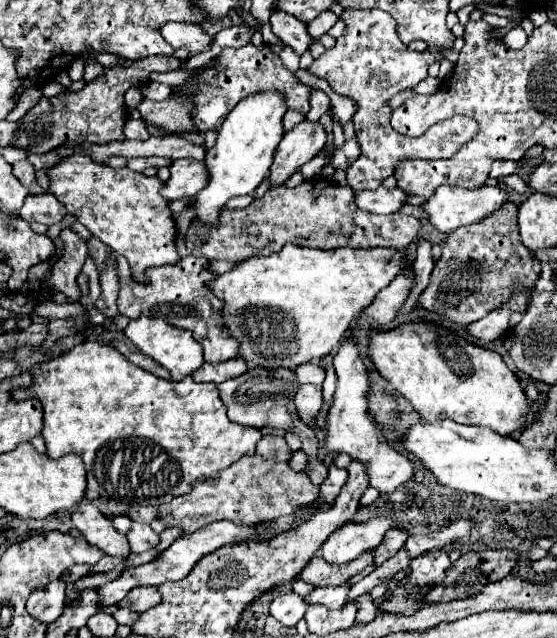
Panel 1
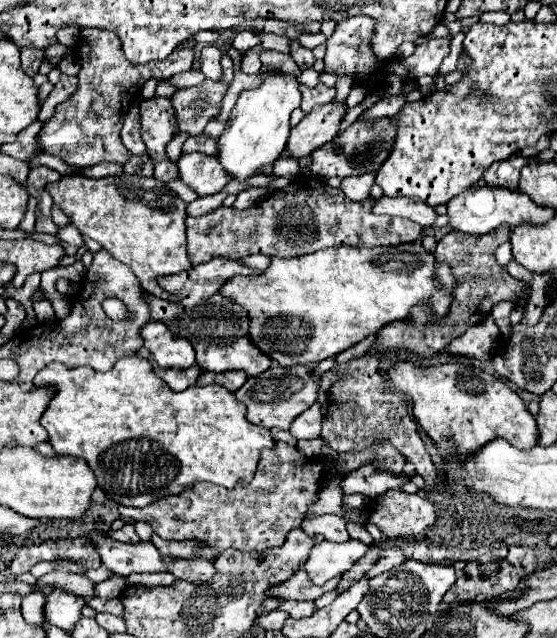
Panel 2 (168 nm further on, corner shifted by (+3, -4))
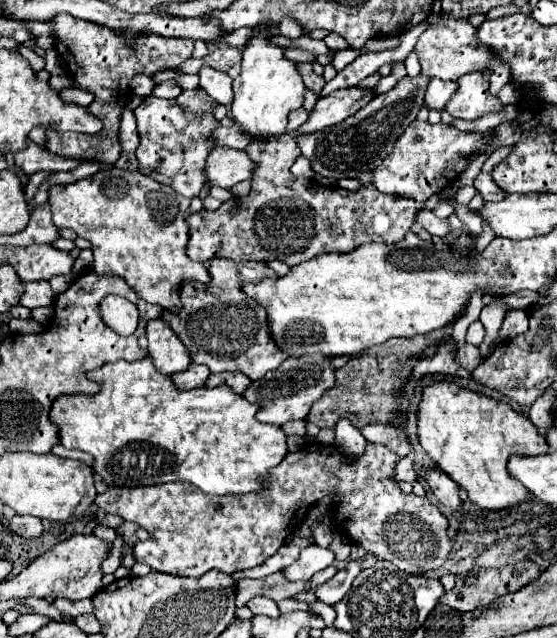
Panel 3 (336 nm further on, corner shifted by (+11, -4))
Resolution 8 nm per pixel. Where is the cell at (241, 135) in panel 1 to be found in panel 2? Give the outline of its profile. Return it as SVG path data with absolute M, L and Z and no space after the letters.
M265 71L265 81L257 89L241 93L227 119L225 131L217 139L217 159L233 181L247 181L255 177L265 165L273 165L283 153L291 129L289 115L301 105L301 93L297 85L299 81L295 77Z

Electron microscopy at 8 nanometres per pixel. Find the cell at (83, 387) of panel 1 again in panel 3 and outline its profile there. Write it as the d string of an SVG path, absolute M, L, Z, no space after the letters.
M151 357L135 363L107 363L89 373L89 377L101 385L101 391L97 395L61 395L55 399L49 417L59 425L61 445L93 455L93 471L99 473L107 485L161 485L177 479L193 483L205 493L241 495L261 491L263 485L259 479L267 479L269 469L277 467L287 455L287 435L283 429L279 425L259 423L255 413L261 405L249 403L227 385L179 391L171 377L153 369Z

